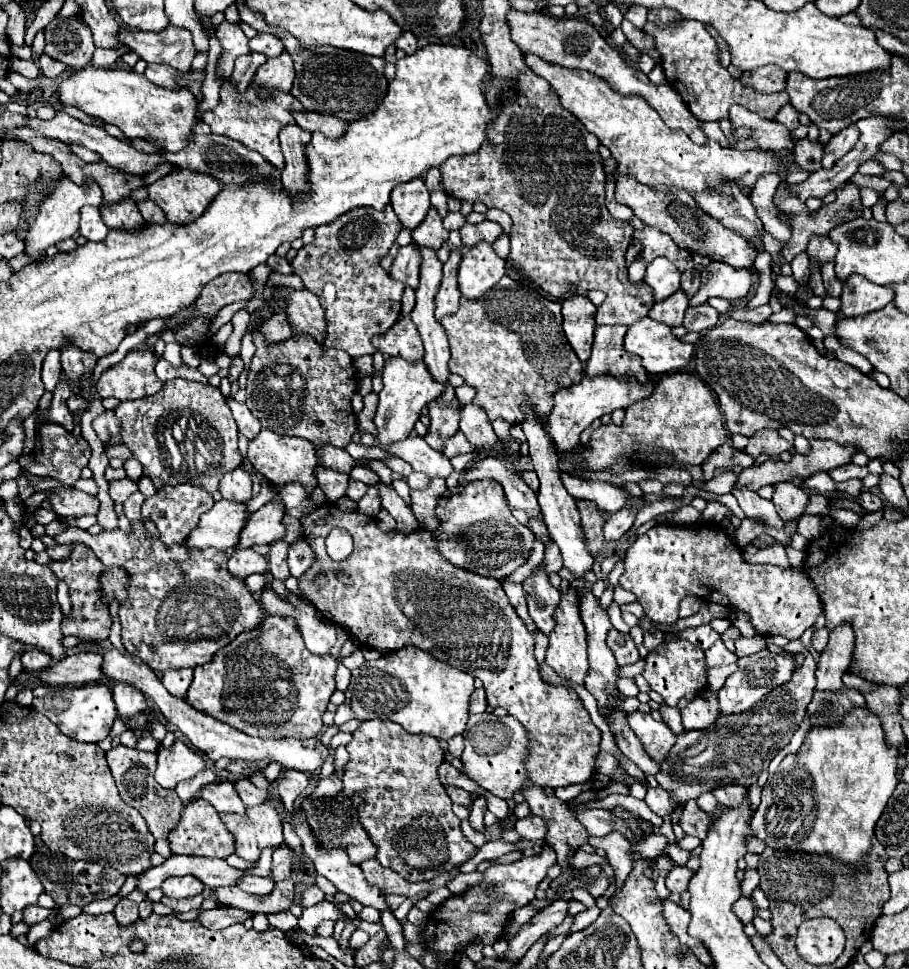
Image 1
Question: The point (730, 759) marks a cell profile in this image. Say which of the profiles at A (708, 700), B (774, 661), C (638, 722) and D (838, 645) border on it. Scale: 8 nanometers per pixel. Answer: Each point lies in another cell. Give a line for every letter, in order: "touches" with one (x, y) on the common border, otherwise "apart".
A: touches (703, 728)
B: touches (762, 698)
C: touches (669, 751)
D: touches (814, 673)

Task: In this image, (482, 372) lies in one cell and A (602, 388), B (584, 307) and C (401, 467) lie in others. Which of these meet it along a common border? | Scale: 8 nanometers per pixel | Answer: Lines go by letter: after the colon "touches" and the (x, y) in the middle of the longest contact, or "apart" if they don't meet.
A: touches (557, 389)
B: touches (565, 335)
C: apart

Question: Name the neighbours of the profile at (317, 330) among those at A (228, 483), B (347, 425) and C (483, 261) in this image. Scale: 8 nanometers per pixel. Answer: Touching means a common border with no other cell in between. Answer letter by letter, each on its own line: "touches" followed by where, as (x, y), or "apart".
A: apart
B: touches (309, 334)
C: apart

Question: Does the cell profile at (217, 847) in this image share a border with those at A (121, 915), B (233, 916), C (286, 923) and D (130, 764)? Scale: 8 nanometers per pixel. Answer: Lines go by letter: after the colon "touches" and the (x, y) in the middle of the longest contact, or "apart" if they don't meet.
A: apart
B: apart
C: apart
D: touches (177, 821)

